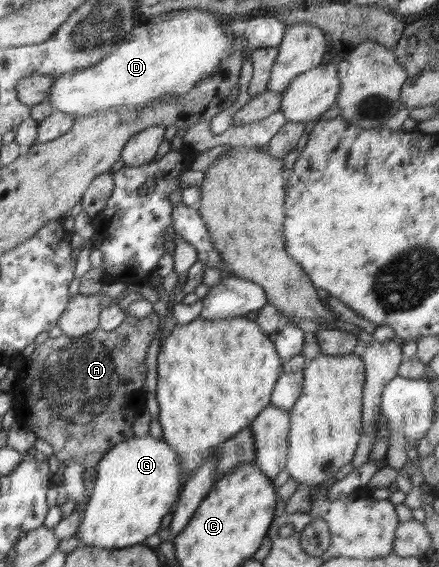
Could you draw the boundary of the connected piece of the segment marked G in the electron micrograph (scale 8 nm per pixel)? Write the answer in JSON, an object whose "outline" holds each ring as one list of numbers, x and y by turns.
{"outline":[[151,435,133,436,111,448,97,464,95,487,82,512,81,523,76,532,78,548,97,547,98,549,122,549,144,544,146,539,159,533,162,518,172,511,180,492,178,453,164,439]]}

